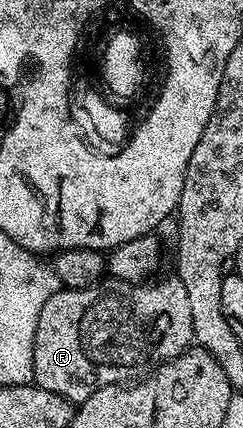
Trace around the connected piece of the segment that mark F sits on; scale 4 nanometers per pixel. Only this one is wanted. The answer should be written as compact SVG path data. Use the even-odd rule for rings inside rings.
M175 274L159 279L130 284L107 278L87 288L60 287L41 306L41 318L37 318L35 385L81 402L110 384L134 381L192 347L195 336L185 286Z

